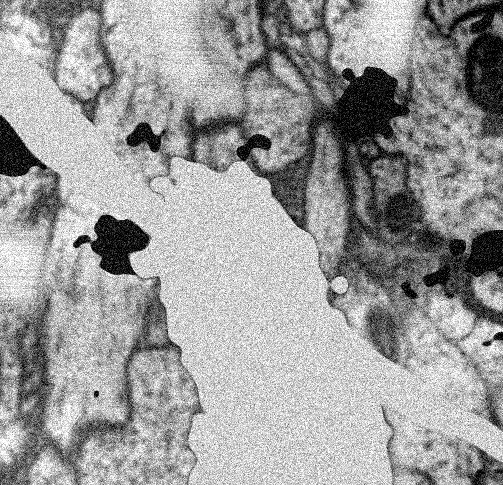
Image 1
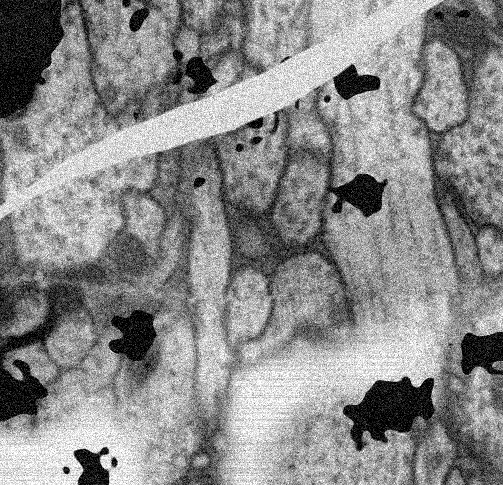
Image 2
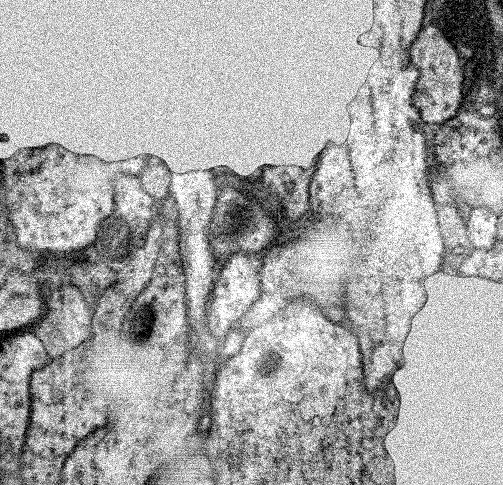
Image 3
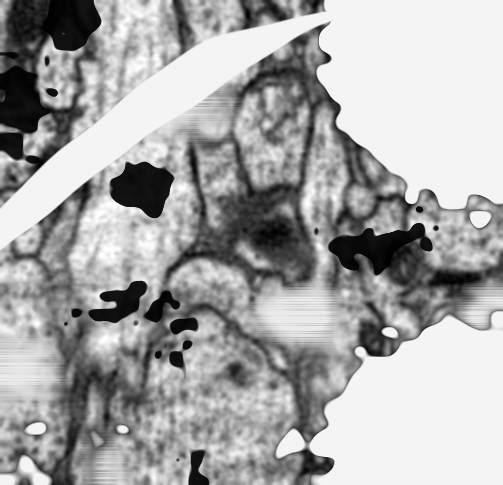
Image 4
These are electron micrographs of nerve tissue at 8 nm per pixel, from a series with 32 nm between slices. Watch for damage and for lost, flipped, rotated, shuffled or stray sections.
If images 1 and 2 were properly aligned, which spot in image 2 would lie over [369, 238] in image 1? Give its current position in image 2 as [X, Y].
[164, 284]

